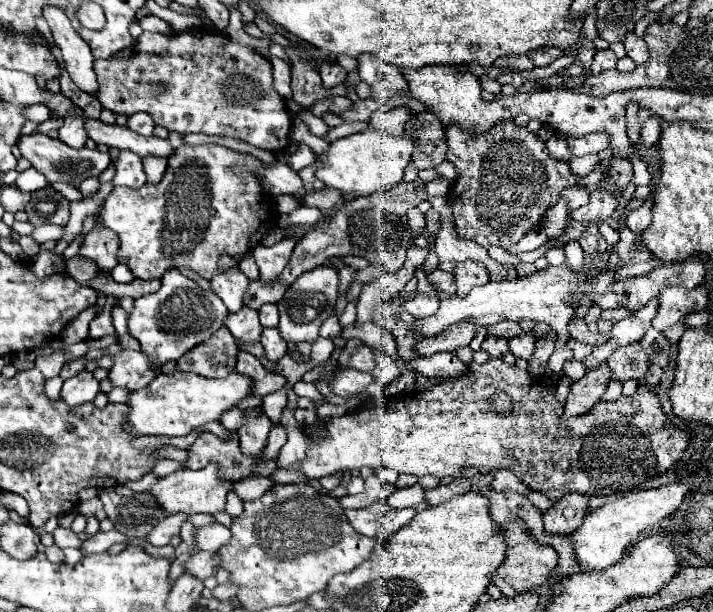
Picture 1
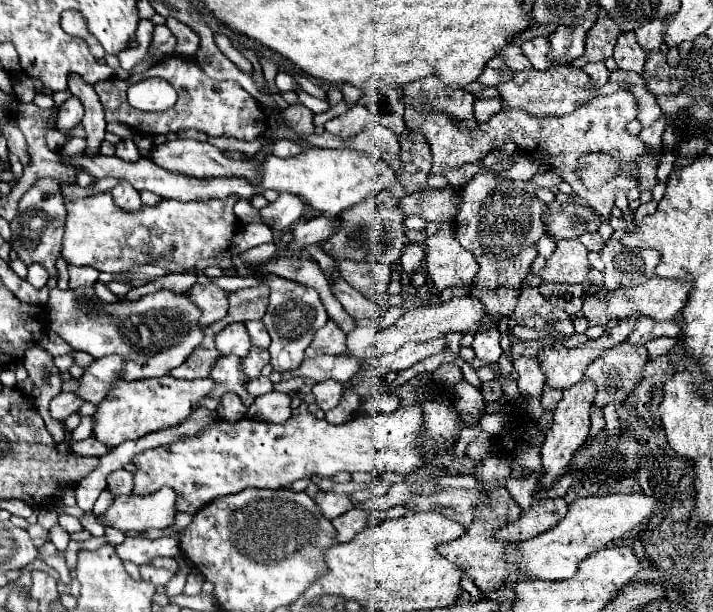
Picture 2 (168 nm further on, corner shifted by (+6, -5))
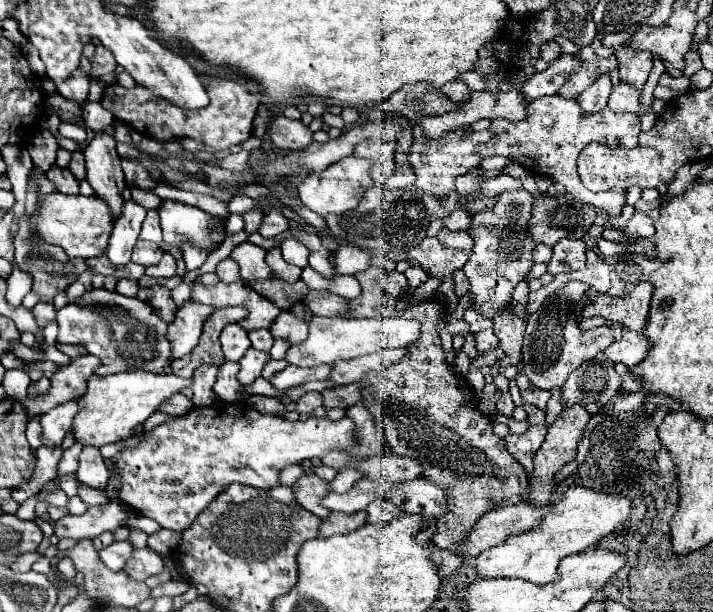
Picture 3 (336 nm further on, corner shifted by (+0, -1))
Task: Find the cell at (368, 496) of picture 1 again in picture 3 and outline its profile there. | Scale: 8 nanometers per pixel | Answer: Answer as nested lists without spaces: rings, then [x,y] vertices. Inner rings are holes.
[[[306,473],[292,485],[292,489],[294,489],[294,499],[300,507],[304,507],[306,511],[314,513],[320,519],[330,515],[330,511],[320,505],[320,499],[328,493],[326,481],[322,481],[314,473]]]

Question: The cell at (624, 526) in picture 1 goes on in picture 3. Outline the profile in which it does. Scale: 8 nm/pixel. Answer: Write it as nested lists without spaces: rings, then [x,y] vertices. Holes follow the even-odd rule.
[[[570,487],[564,493],[556,497],[552,503],[552,509],[546,513],[540,525],[534,529],[512,535],[504,543],[482,551],[474,559],[474,571],[484,577],[484,579],[496,579],[496,577],[506,577],[506,579],[524,579],[536,585],[546,585],[550,581],[556,581],[556,569],[558,563],[572,553],[580,553],[578,547],[594,547],[602,537],[612,533],[616,527],[620,527],[630,513],[630,501],[628,497],[622,495],[612,495],[612,493],[602,493],[586,487]]]

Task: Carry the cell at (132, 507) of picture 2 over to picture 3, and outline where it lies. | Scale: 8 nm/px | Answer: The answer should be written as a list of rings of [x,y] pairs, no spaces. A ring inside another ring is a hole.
[[[112,499],[106,505],[90,507],[82,515],[66,515],[56,521],[54,533],[58,539],[94,539],[104,531],[114,531],[122,527],[128,519],[128,509],[118,499]]]

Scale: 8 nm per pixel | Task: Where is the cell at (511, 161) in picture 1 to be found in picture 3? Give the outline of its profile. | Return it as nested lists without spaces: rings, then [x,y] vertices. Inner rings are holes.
[[[518,189],[512,193],[500,193],[498,203],[492,209],[486,209],[472,217],[468,233],[474,239],[474,249],[470,253],[470,261],[462,267],[462,271],[470,281],[468,293],[472,295],[474,309],[488,319],[502,313],[502,309],[510,303],[514,285],[522,281],[534,265],[532,251],[536,245],[530,241],[530,237],[526,237],[526,233],[522,233],[522,227],[526,229],[526,221],[530,219],[530,205],[532,195],[524,189]]]

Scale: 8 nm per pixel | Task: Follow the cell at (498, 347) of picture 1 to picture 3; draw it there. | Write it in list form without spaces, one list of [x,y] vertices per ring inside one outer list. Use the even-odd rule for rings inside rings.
[[[492,329],[478,331],[478,333],[474,333],[472,337],[474,337],[474,343],[476,343],[478,353],[490,351],[490,349],[494,349],[494,345],[496,345],[496,337],[494,337],[494,331],[492,331]]]

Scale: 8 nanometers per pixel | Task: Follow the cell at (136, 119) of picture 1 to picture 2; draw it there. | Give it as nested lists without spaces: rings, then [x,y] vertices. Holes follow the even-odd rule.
[[[120,139],[116,143],[116,155],[122,157],[124,161],[138,161],[140,159],[140,151],[132,139]]]

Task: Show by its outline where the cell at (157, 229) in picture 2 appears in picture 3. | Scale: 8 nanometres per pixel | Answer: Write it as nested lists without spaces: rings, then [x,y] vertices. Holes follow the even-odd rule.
[[[50,193],[42,199],[38,213],[32,217],[32,229],[34,233],[50,245],[58,245],[66,251],[68,257],[96,257],[106,253],[106,245],[112,233],[112,217],[110,209],[106,209],[104,201],[98,201],[98,197],[72,197],[64,193]]]

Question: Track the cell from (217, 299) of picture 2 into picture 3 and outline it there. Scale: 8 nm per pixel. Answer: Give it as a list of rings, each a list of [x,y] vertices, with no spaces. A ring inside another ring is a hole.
[[[186,301],[184,307],[176,313],[176,319],[168,325],[168,333],[166,333],[166,339],[172,345],[170,361],[188,355],[198,345],[198,337],[202,333],[202,321],[206,321],[210,309],[214,307],[194,305]]]

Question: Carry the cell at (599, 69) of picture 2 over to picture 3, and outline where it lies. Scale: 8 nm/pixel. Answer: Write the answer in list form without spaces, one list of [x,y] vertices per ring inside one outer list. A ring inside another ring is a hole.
[[[602,75],[598,77],[598,81],[594,81],[594,85],[590,85],[590,89],[586,89],[586,93],[582,93],[582,97],[578,97],[578,105],[582,107],[582,111],[586,115],[598,113],[606,107],[608,97],[612,93],[612,83],[610,83],[610,75]]]

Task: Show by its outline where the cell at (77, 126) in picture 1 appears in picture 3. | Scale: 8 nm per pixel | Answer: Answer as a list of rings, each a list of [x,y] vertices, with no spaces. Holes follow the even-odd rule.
[[[76,69],[66,83],[62,83],[58,87],[58,93],[70,101],[76,101],[76,103],[86,103],[86,97],[88,97],[88,85],[90,85],[90,75],[84,73],[82,69]]]

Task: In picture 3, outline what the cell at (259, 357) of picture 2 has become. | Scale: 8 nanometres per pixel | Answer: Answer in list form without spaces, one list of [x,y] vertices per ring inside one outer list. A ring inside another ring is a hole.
[[[248,349],[246,351],[246,355],[240,359],[240,371],[238,371],[238,381],[246,387],[246,385],[250,385],[256,377],[260,377],[260,373],[262,373],[262,367],[264,367],[264,363],[270,359],[270,355],[268,353],[264,353],[264,351],[258,351],[258,349]]]

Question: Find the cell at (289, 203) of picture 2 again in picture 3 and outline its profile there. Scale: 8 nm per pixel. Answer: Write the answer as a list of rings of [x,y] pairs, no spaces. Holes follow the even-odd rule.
[[[270,209],[270,213],[264,217],[262,225],[258,227],[258,233],[266,239],[272,239],[272,237],[278,237],[284,231],[288,231],[288,227],[290,227],[288,219],[278,209]]]

